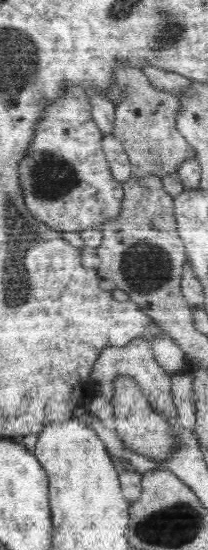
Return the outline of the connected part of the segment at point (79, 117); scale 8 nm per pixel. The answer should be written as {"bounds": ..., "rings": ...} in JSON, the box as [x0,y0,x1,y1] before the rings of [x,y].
{"bounds":[18,87,124,232],"rings":[[[65,87],[64,94],[48,109],[44,116],[38,118],[34,128],[34,138],[28,156],[18,162],[18,179],[24,195],[26,207],[39,221],[44,221],[50,228],[62,232],[82,232],[82,230],[99,230],[108,222],[114,222],[122,210],[124,191],[122,183],[114,180],[108,159],[104,155],[101,140],[103,135],[92,120],[89,98],[82,87]]]}

